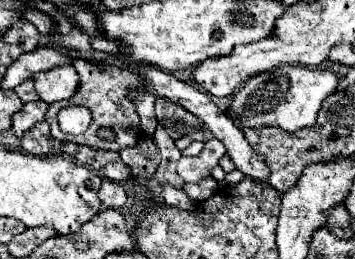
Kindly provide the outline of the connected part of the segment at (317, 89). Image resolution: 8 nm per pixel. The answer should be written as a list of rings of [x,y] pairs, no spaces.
[[[277,66],[273,70],[261,72],[251,76],[235,94],[231,104],[227,106],[227,110],[233,114],[233,120],[239,120],[239,128],[265,128],[265,126],[277,126],[287,134],[293,134],[301,128],[313,126],[317,112],[321,110],[323,100],[337,88],[339,78],[333,72],[327,70],[311,70],[305,66]]]

